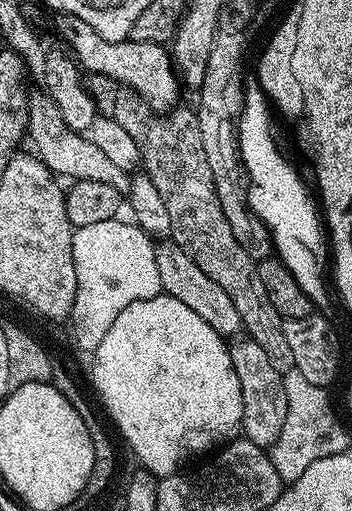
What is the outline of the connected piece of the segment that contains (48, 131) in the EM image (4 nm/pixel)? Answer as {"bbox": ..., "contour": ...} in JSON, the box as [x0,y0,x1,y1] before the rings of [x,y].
{"bbox":[27,102,130,194],"contour":[[[45,102],[38,108],[36,105],[30,111],[27,136],[30,141],[33,139],[34,146],[32,145],[32,147],[35,149],[36,155],[40,156],[41,161],[58,177],[69,176],[70,181],[107,182],[107,186],[115,186],[115,190],[119,190],[123,194],[130,191],[130,173],[115,166],[115,162],[110,162],[86,136],[67,126],[52,102]]]}

